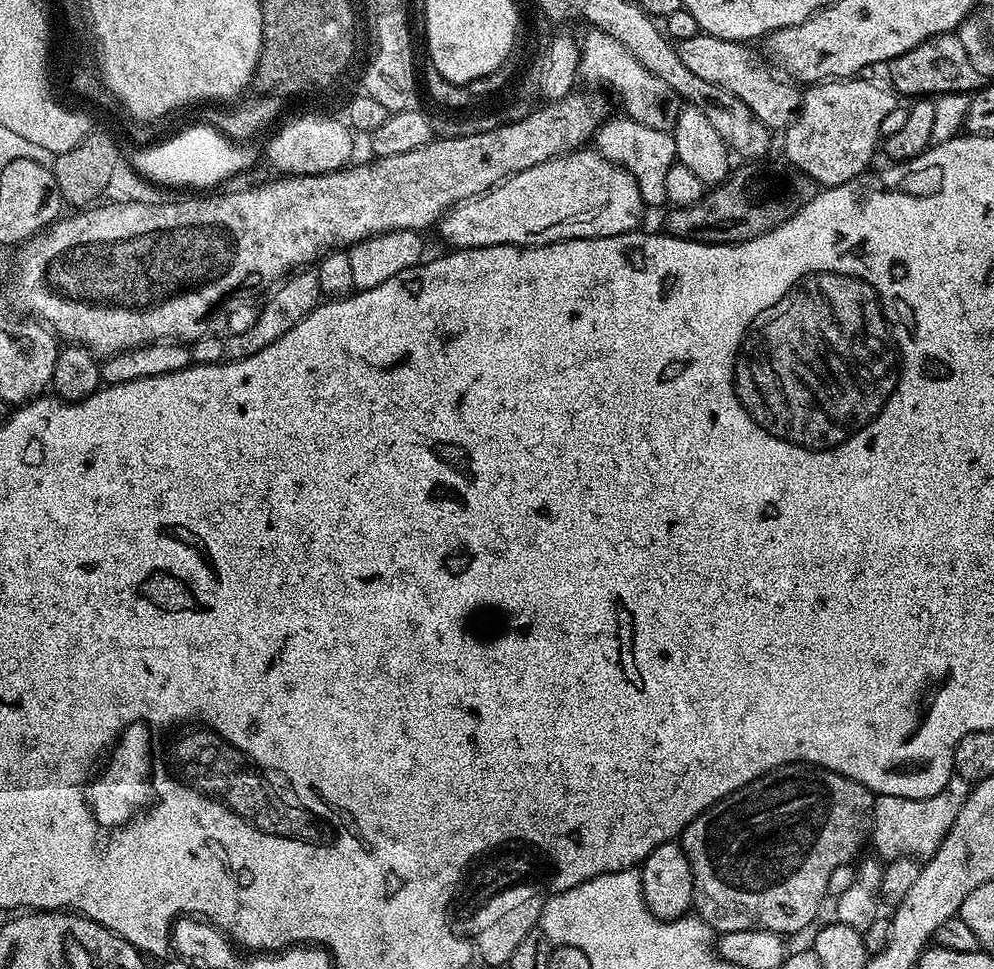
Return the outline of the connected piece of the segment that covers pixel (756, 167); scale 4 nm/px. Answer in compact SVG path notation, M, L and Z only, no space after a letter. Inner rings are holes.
M768 162L741 163L741 168L733 167L728 179L715 185L694 206L669 207L664 220L667 235L699 244L740 244L774 230L816 197L818 185L804 172L783 163L773 168L764 163Z

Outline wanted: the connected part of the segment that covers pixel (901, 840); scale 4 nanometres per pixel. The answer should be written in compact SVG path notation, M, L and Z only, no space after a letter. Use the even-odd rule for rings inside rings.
M953 775L936 795L924 799L898 798L897 795L876 796L873 801L873 843L881 859L927 858L936 852L954 824L954 818L965 804L970 791L969 781Z

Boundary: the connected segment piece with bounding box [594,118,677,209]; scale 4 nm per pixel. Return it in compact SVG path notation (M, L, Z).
M609 118L596 132L594 148L610 162L625 168L636 179L638 190L649 209L660 207L663 209L668 204L666 174L669 173L670 166L677 163L676 143L671 132L650 130L650 126L642 126L642 122L634 122L627 118L621 118L621 120Z

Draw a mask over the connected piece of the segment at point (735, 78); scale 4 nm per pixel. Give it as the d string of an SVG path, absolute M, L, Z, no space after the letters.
M701 34L694 38L675 41L676 52L682 58L690 71L698 74L698 78L703 78L706 82L714 82L714 86L722 86L722 90L730 90L770 130L787 129L793 120L797 119L802 92L797 81L785 78L783 75L775 76L754 53L751 52L747 43L739 40L723 40L714 38L707 34Z

